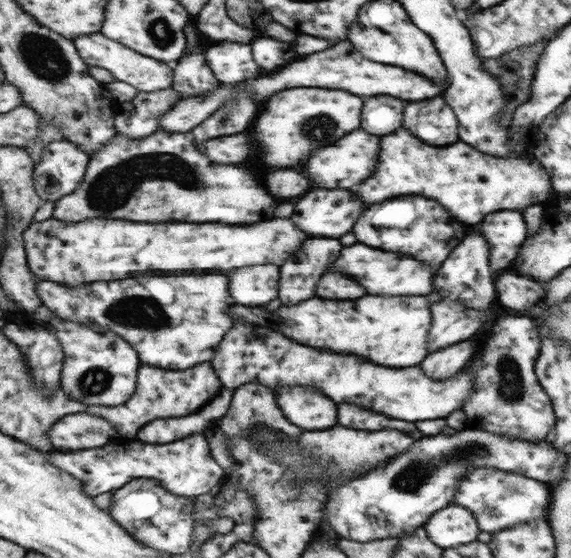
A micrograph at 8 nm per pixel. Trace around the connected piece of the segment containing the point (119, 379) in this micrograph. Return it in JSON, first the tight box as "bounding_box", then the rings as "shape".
{"bounding_box":[35,305,141,406],"shape":[[[41,305],[35,313],[46,325],[54,325],[65,353],[65,367],[62,370],[61,388],[70,400],[86,405],[120,406],[130,402],[130,395],[136,392],[138,369],[141,358],[139,353],[121,335],[106,331],[103,327],[86,327],[80,323],[70,323],[54,315],[48,306]]]}

